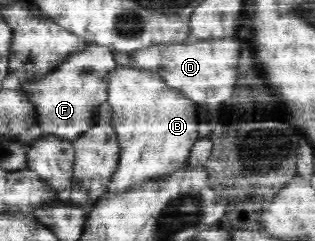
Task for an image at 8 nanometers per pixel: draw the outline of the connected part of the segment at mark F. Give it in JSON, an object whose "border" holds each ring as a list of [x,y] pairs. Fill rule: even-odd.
{"border":[[[92,42],[82,46],[82,50],[70,52],[56,68],[50,68],[44,76],[26,74],[19,82],[18,90],[34,106],[37,126],[45,134],[56,134],[60,138],[74,140],[76,134],[82,134],[92,127],[97,118],[97,107],[107,102],[109,74],[116,68],[114,51],[104,44]]]}

